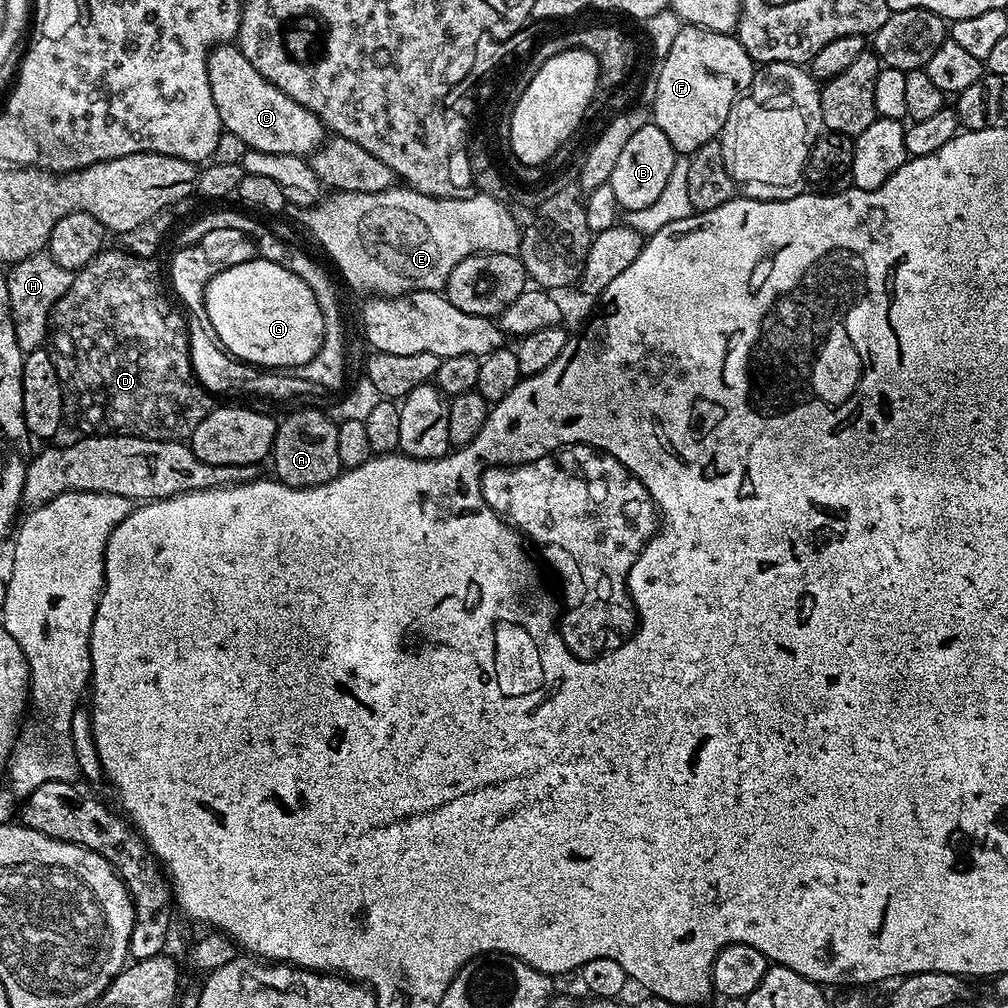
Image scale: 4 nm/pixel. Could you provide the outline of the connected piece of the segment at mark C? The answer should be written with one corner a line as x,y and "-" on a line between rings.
235,43
217,44
209,51
208,81
223,131
232,132
249,149
304,156
325,139
326,129
319,118
262,78

